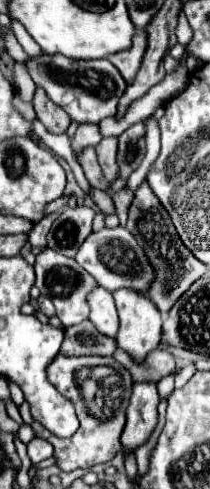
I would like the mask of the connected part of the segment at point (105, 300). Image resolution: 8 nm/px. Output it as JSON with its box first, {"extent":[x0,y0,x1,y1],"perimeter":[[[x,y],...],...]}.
{"extent":[87,286,119,336],"perimeter":[[[97,286],[95,290],[91,290],[91,294],[87,294],[87,304],[91,310],[89,320],[95,324],[95,328],[101,334],[115,336],[117,328],[119,328],[119,318],[117,318],[113,294],[109,290]]]}

